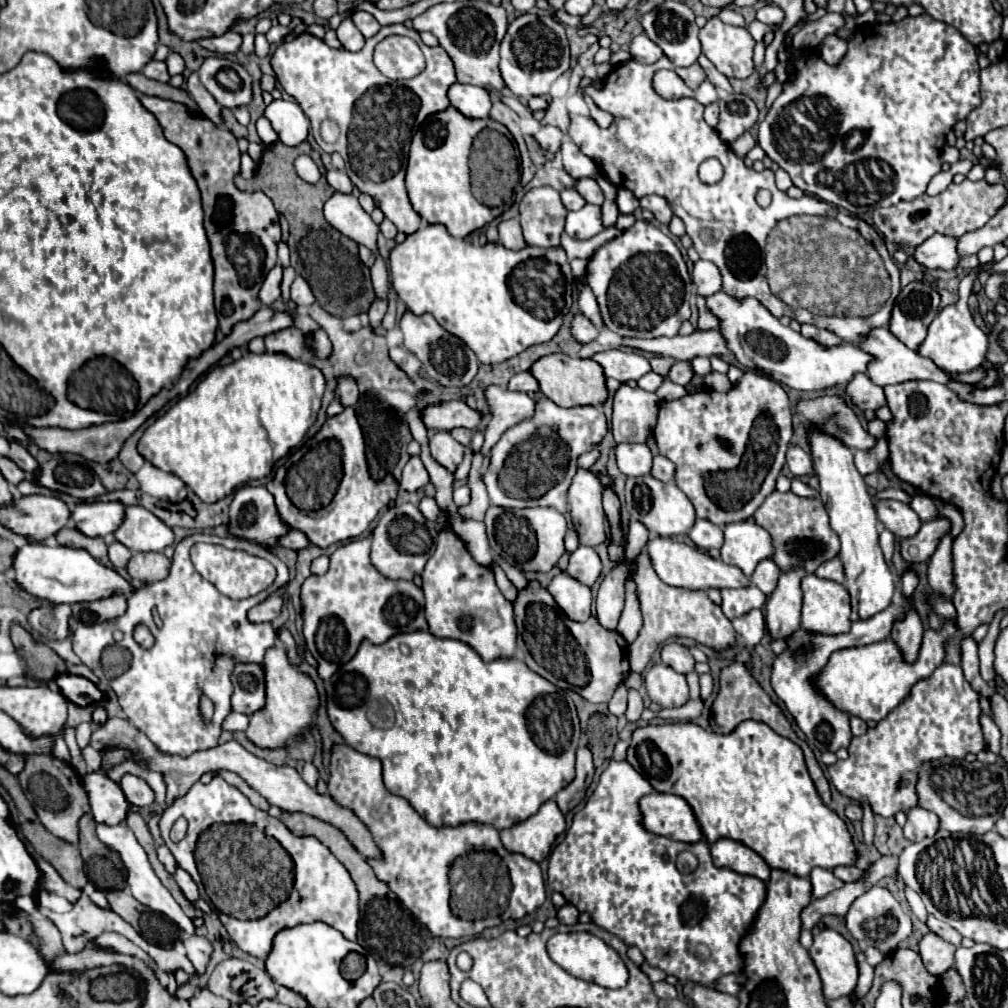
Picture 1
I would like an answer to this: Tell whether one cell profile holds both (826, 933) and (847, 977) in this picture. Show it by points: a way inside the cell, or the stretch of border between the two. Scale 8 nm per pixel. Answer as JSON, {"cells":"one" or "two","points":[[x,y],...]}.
{"cells":"one","points":[[845,977]]}

